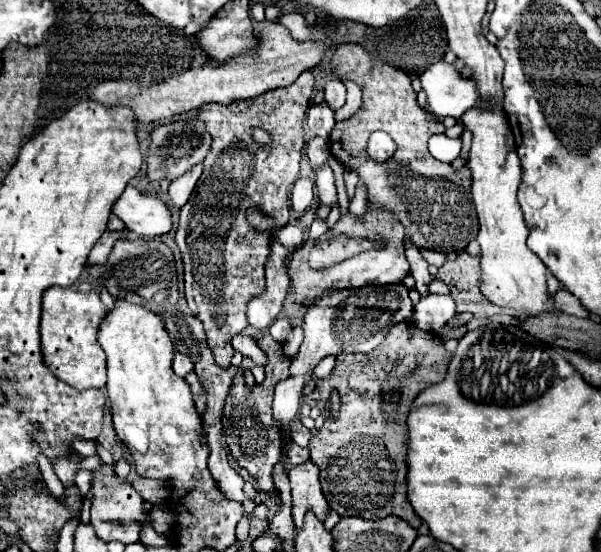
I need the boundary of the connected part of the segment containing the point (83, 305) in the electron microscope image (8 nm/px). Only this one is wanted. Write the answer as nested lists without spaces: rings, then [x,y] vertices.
[[[80,280],[78,286],[50,286],[42,296],[42,356],[48,370],[56,378],[76,386],[78,390],[102,388],[106,384],[106,354],[98,344],[98,324],[106,316],[108,308],[100,302],[98,292],[88,280]]]

